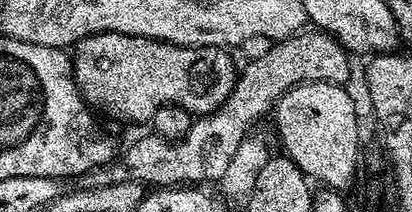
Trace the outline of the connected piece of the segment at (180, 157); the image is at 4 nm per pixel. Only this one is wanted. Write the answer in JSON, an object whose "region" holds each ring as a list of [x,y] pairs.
{"region":[[[316,28],[293,34],[272,43],[270,50],[262,52],[244,67],[240,67],[237,82],[229,99],[213,114],[194,117],[191,128],[183,137],[172,142],[146,132],[125,151],[118,153],[108,166],[98,166],[89,174],[81,175],[82,187],[108,186],[111,182],[140,182],[153,188],[172,188],[186,184],[216,183],[227,169],[231,156],[238,151],[240,142],[250,133],[249,125],[270,113],[271,104],[282,94],[301,82],[330,82],[344,86],[349,78],[351,55],[331,35]]]}

